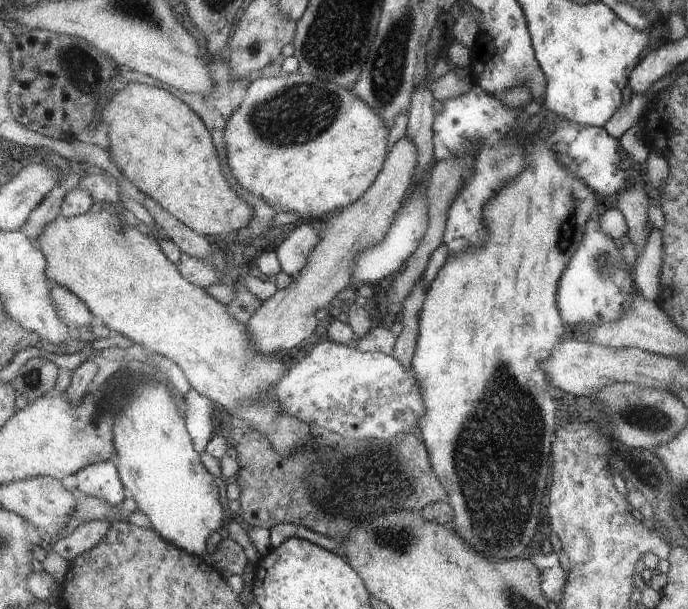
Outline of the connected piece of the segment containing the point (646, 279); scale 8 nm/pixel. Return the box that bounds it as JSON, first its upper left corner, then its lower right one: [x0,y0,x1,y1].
[632,230,663,302]

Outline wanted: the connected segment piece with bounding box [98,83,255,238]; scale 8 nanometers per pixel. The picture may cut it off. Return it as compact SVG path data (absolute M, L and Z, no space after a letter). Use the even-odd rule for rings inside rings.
M144 83L126 86L126 90L113 96L113 101L106 106L104 114L100 114L98 123L102 122L109 125L111 145L106 150L124 176L138 188L138 193L152 197L191 229L210 238L246 228L252 222L255 208L236 194L229 178L224 176L209 126L181 98L162 87Z

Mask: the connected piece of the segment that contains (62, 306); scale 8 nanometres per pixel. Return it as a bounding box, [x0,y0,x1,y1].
[53,285,98,329]

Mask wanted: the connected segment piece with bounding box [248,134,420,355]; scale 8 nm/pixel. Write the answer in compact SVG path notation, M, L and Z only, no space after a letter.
M406 134L389 152L385 169L373 188L358 202L324 219L322 244L315 250L301 278L298 277L290 287L266 300L248 325L258 351L270 355L273 352L292 350L314 336L319 327L316 312L326 309L338 298L340 292L352 286L359 254L378 246L390 234L408 192L414 188L418 161L420 154L417 144Z

